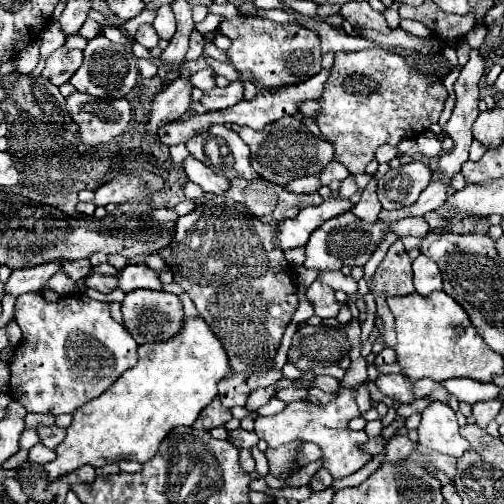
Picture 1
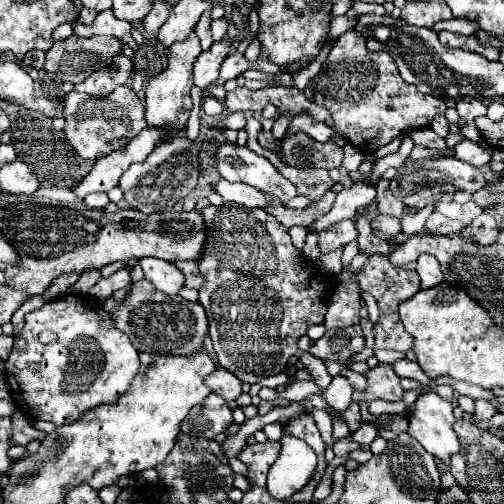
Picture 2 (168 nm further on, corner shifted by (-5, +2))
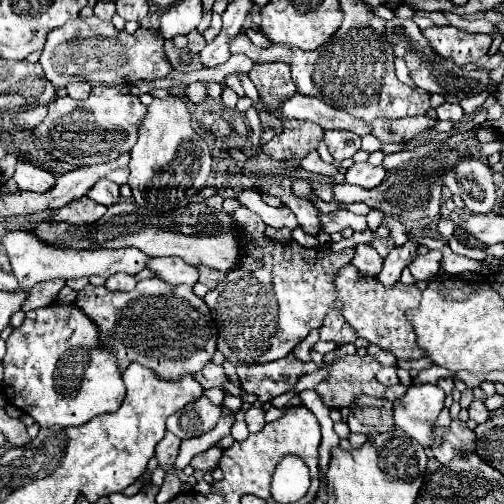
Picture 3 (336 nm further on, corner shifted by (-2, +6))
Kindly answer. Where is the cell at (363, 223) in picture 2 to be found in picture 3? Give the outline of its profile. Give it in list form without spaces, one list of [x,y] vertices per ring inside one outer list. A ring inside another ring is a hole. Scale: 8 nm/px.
[[[359,244],[355,248],[355,258],[351,262],[361,276],[377,276],[383,266],[383,258],[375,252],[375,248],[369,248],[369,244]]]

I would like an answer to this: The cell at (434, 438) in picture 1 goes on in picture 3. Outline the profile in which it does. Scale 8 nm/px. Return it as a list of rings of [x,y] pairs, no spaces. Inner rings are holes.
[[[413,384],[407,388],[407,392],[403,394],[403,398],[397,398],[393,402],[393,422],[407,432],[411,438],[415,438],[421,446],[431,446],[433,444],[433,422],[439,416],[439,412],[443,410],[443,400],[445,400],[445,392],[435,386],[435,384]]]

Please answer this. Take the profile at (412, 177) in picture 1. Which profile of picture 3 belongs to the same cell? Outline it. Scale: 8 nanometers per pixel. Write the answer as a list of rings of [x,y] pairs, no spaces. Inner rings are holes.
[[[461,160],[453,172],[443,178],[445,186],[465,200],[465,206],[475,214],[489,214],[495,206],[493,172],[481,160]]]

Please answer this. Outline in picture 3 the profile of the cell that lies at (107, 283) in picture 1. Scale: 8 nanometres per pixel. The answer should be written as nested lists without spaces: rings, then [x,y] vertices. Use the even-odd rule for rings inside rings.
[[[117,274],[117,276],[111,276],[107,280],[107,290],[109,292],[131,292],[135,288],[135,278],[129,276],[129,274]]]

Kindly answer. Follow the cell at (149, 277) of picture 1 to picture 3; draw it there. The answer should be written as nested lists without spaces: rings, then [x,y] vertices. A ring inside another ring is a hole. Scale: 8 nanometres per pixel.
[[[173,256],[151,258],[149,260],[149,270],[157,272],[157,276],[161,280],[165,280],[167,284],[189,284],[189,286],[193,286],[199,278],[195,266],[189,266],[183,260],[177,260]]]

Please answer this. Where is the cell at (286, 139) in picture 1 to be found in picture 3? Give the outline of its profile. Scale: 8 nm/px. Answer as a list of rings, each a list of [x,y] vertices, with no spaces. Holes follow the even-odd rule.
[[[329,130],[329,132],[325,132],[325,140],[327,140],[331,156],[337,162],[351,158],[361,148],[361,138],[347,130]]]

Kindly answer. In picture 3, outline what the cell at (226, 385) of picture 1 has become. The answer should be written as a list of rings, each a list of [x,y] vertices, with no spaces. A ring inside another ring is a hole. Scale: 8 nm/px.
[[[209,362],[201,372],[193,374],[193,378],[203,386],[203,388],[223,388],[223,384],[227,382],[227,376],[225,376],[225,370],[223,366],[217,366],[213,362]]]

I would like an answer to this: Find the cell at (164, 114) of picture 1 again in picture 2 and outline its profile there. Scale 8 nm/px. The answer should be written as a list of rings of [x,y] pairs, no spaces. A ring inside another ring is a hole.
[[[226,36],[226,38],[222,38],[220,42],[214,42],[210,50],[202,52],[202,54],[196,58],[194,86],[198,86],[200,90],[206,90],[206,86],[218,78],[218,68],[220,68],[220,64],[222,64],[222,60],[228,56],[230,44],[232,44],[232,40]]]

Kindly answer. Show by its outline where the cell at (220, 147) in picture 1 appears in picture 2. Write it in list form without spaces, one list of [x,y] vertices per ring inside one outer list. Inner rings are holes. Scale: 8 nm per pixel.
[[[220,142],[216,144],[216,170],[230,182],[244,182],[260,188],[280,200],[292,200],[298,192],[296,186],[284,178],[268,158],[252,152],[248,146]]]

